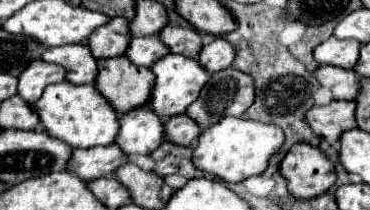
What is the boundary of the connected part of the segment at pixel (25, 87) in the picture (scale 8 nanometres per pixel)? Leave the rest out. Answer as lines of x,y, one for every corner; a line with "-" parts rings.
33,60
19,76
19,96
25,98
29,104
35,104
41,98
45,86
63,80
65,80
63,66
55,66
45,60

